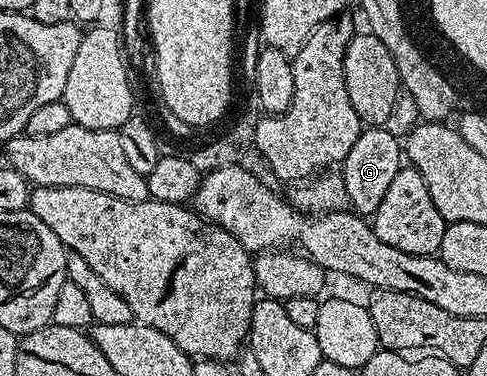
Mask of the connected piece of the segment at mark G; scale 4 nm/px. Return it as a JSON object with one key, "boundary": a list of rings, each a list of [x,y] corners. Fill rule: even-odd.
{"boundary":[[[372,126],[363,129],[361,136],[352,144],[348,156],[340,163],[340,177],[345,201],[350,201],[349,209],[359,216],[372,216],[380,208],[380,200],[388,193],[392,180],[396,180],[396,172],[404,168],[404,146],[396,135],[386,126]]]}

